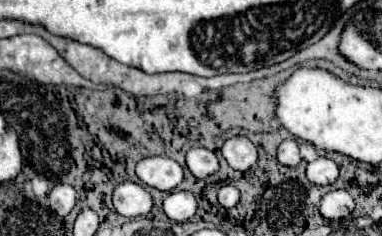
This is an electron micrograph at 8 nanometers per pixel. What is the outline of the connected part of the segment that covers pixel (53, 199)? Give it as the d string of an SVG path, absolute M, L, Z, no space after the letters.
M55 185L49 193L49 207L61 217L71 213L71 209L75 207L75 201L77 201L77 193L71 185Z

